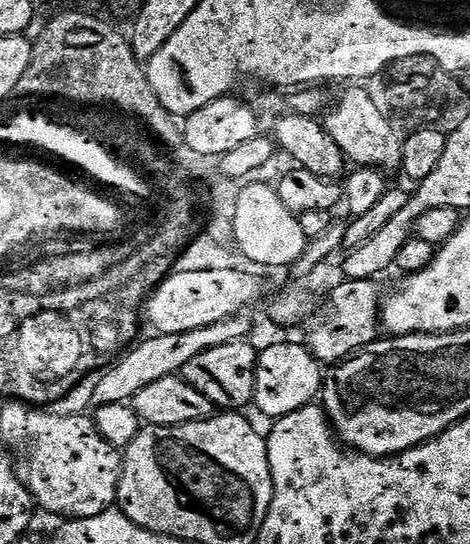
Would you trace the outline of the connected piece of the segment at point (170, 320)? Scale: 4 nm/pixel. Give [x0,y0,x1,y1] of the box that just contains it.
[145,270,260,334]

